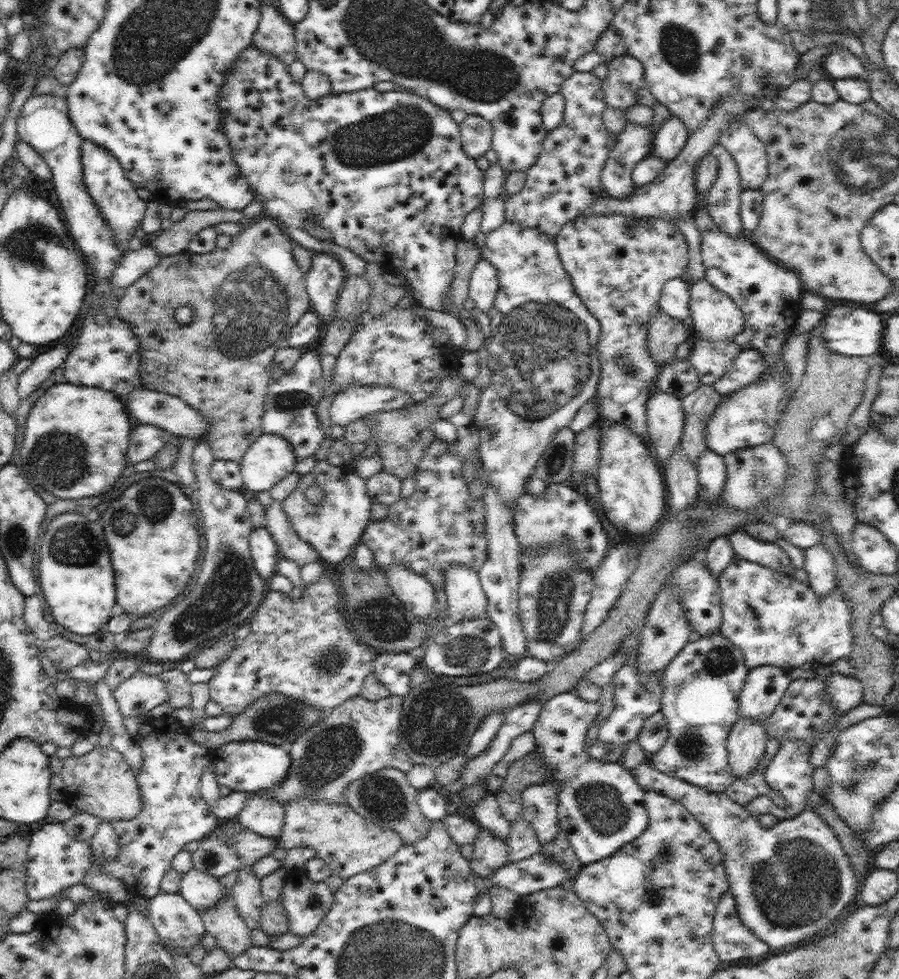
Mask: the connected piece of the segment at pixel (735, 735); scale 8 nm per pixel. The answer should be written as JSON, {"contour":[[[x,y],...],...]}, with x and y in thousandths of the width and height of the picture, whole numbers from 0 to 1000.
{"contour":[[[822,731],[809,755],[810,779],[819,796],[834,794],[850,775],[855,752],[852,742],[842,735]]]}

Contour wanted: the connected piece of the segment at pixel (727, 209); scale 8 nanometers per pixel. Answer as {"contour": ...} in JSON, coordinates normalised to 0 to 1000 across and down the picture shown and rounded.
{"contour":[[[801,144],[794,146],[791,156],[799,164],[800,179],[784,201],[786,216],[795,230],[812,243],[831,240],[823,221],[824,198],[828,192],[824,189],[820,165]]]}

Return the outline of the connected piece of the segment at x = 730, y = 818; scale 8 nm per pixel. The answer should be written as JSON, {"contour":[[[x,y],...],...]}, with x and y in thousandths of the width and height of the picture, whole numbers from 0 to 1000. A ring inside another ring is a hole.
{"contour":[[[722,776],[714,778],[714,780],[710,780],[710,782],[707,782],[707,787],[702,789],[702,791],[705,793],[705,796],[710,798],[710,801],[713,803],[713,806],[716,807],[716,810],[721,810],[722,808],[731,808],[752,817],[753,819],[756,819],[763,827],[768,829],[768,831],[771,831],[775,838],[780,840],[780,843],[784,846],[784,848],[794,855],[794,858],[796,858],[796,860],[801,863],[801,868],[805,875],[811,908],[816,914],[820,923],[820,931],[824,941],[834,950],[836,950],[841,956],[844,956],[848,961],[853,962],[858,969],[872,968],[872,966],[879,966],[879,964],[893,964],[904,958],[908,958],[910,955],[919,952],[925,944],[933,939],[935,933],[952,920],[954,916],[954,909],[952,908],[953,898],[951,897],[950,889],[948,887],[948,883],[945,883],[943,873],[941,873],[941,870],[937,867],[934,858],[930,855],[925,845],[923,845],[923,843],[921,843],[921,841],[919,841],[919,839],[917,839],[908,829],[895,826],[892,830],[888,831],[888,834],[877,837],[868,837],[860,845],[850,846],[845,843],[843,836],[830,826],[830,823],[812,818],[812,815],[810,815],[808,810],[792,810],[786,806],[779,805],[778,803],[772,803],[766,799],[756,797],[756,795],[751,795],[744,793],[743,791],[733,789],[725,782]]]}

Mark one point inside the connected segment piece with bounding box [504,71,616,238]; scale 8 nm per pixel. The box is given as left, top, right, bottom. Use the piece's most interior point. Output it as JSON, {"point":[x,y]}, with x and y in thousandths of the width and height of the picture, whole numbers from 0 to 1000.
{"point":[628,185]}

